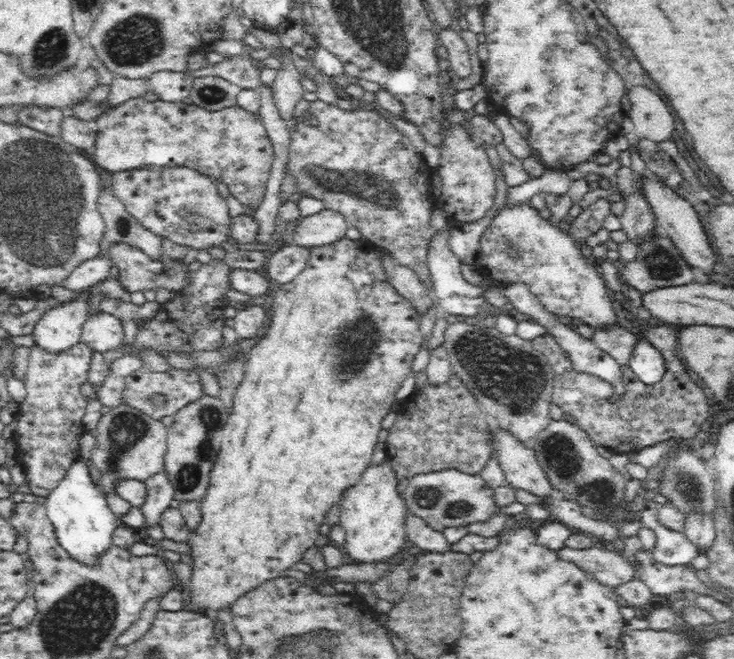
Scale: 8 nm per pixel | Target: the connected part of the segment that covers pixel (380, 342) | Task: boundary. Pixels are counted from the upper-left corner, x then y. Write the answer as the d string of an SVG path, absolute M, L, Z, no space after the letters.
M346 238L335 242L334 245L310 248L310 260L306 268L294 280L281 285L272 296L271 314L264 338L260 342L257 340L246 354L243 379L236 389L233 406L222 430L222 446L209 475L206 495L199 502L200 522L191 531L187 540L190 546L190 558L192 558L188 596L196 608L194 612L225 610L225 614L228 614L238 598L267 581L278 578L284 570L298 564L306 554L306 550L315 546L316 538L320 536L320 526L326 522L328 510L336 504L341 504L343 490L357 483L362 472L370 465L373 452L379 444L380 422L388 414L398 388L411 372L410 366L422 344L423 336L419 329L419 314L412 308L408 299L404 299L394 288L390 288L391 285L377 251L365 253L362 247L362 242Z

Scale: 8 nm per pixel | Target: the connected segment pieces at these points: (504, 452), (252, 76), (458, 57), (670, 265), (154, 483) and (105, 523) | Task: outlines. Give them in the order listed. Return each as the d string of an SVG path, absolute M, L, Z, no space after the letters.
M500 429L494 432L494 438L493 449L499 454L507 484L542 499L552 496L555 488L540 467L534 450L518 443L514 436Z
M236 55L216 65L208 65L191 72L196 77L221 76L236 84L241 89L257 89L262 83L260 70L255 68L253 60L245 55Z
M452 28L437 29L438 42L446 48L449 56L451 75L466 78L470 74L470 54L464 38Z
M654 231L651 235L640 238L640 241L636 242L636 248L638 251L634 260L619 263L619 276L626 285L633 286L643 293L660 287L684 286L694 283L692 265L688 265L688 261L682 257L674 241L663 231L660 234Z
M165 469L154 474L152 479L147 479L145 484L148 487L148 497L140 510L145 517L142 527L149 528L159 524L162 514L170 508L175 492Z
M83 453L66 470L60 484L46 498L45 510L56 527L56 537L59 538L60 545L78 561L94 563L98 555L111 547L112 533L118 526L116 522L119 518L110 510L104 492L96 486Z

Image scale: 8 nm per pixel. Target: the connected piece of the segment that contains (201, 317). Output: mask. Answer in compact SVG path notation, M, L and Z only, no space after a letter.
M213 258L212 262L203 264L191 276L190 284L182 293L175 294L172 300L168 300L159 306L158 312L154 314L153 318L144 322L140 329L138 329L137 337L134 342L137 345L148 346L157 353L160 352L162 356L174 354L174 352L220 352L225 353L226 344L224 344L224 308L228 306L228 292L234 290L230 274L234 274L236 269L228 266L222 259Z

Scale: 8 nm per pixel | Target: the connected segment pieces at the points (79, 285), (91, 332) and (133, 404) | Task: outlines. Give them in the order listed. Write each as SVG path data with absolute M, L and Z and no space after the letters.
M103 253L100 257L92 258L79 264L64 280L61 280L58 284L51 286L53 289L56 286L65 288L66 290L74 290L76 292L87 291L93 284L100 282L103 278L109 276L109 270L111 268L111 259L106 253Z
M103 311L88 318L80 338L80 342L100 353L118 349L123 340L124 328L120 318Z
M170 366L169 369L162 372L137 369L136 372L126 375L124 382L126 386L122 392L121 404L142 411L152 420L162 420L166 416L175 416L188 404L200 400L205 394L198 372L194 372L193 369L174 368L174 366Z

